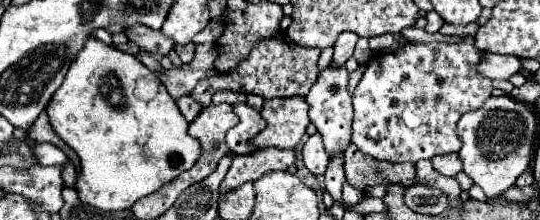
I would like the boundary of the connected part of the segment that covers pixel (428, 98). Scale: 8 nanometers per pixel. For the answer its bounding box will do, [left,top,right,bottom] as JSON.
[353,37,491,163]

